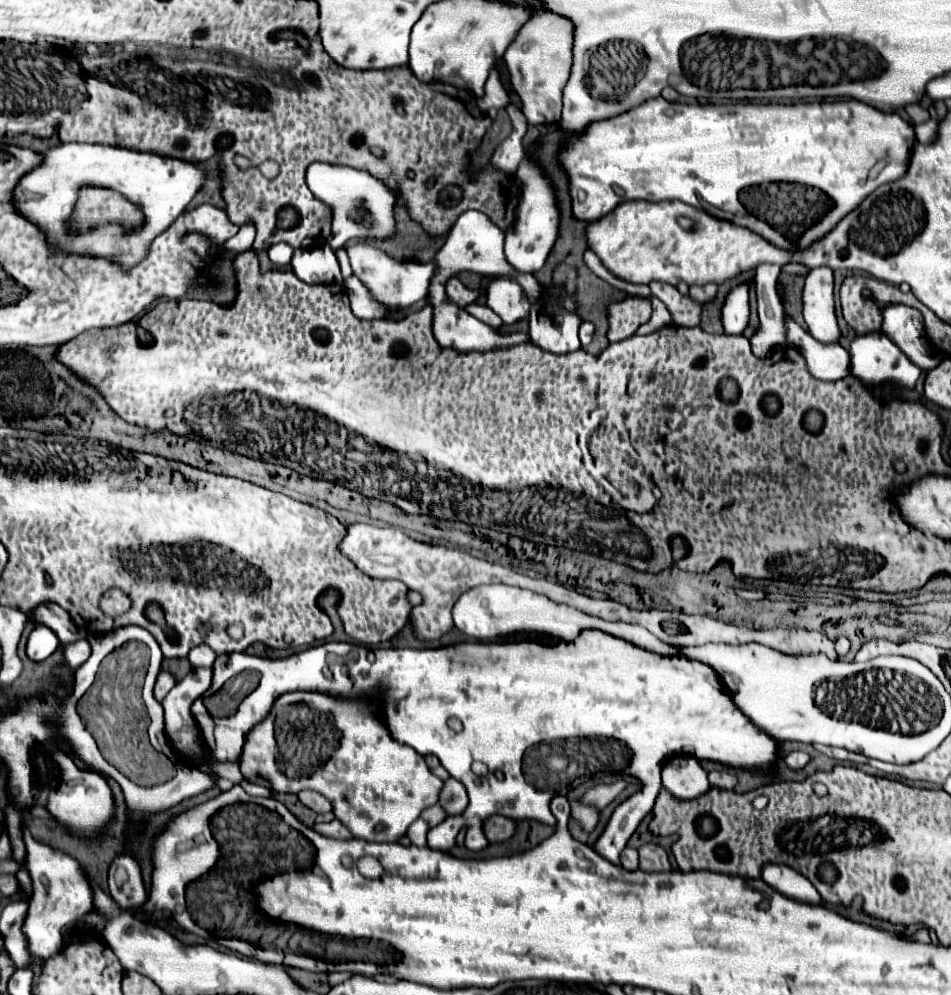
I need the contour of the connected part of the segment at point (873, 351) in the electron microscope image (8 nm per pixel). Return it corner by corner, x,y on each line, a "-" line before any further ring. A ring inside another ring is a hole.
872,332
872,334
864,334
852,340
850,344
850,366
852,366
852,374
856,378
860,378
862,382
866,382
868,386
880,384
880,382
896,382
904,388
914,388
918,376
920,376
920,368
902,352
896,348
896,344
882,332

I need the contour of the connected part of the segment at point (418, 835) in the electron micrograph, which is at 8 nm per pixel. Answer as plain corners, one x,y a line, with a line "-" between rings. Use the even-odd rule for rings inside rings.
418,818
410,828
408,828
408,832
406,832
406,836
412,840
412,844
416,844
416,846
426,846
426,834
428,834
428,824
422,820
422,818

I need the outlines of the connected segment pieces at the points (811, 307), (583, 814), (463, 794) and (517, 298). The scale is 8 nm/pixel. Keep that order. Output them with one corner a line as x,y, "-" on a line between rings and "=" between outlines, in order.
812,268
804,284
804,320
808,332
828,344
838,342
840,330
834,314
834,278
830,268
=
572,800
572,816
574,816
574,820
578,820
578,826
586,834
594,832
594,828
598,826
598,820
600,820
598,808
586,808
586,804
578,804
578,800
=
456,778
444,780
438,804
442,804
442,810
448,816
460,816
460,814
464,814
464,810
468,808
468,792
466,792
464,784
458,782
=
498,276
490,282
488,292
488,306
504,320
504,324
514,324
530,314
530,302
522,290
520,284
516,284
512,278

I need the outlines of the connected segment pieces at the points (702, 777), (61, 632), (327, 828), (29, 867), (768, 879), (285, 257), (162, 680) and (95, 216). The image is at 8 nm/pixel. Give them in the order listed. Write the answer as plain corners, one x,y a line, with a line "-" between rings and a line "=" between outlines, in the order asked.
674,756
662,768
662,786
678,800
694,800
710,790
706,774
694,756
=
46,602
46,604
40,604
36,610
30,610
28,618
36,624
48,626
60,640
62,648
66,648
66,644
72,644
74,640
80,640
78,628
74,620
70,620
70,614
54,602
=
332,820
328,824
314,824
312,828
318,834
328,836
328,838
334,838
334,840
350,840
352,838
352,834
346,830
346,826
342,822
338,822
338,820
=
24,838
24,842
26,858
22,862
22,868
30,874
32,880
32,898
24,922
24,932
28,936
30,950
46,960
64,946
62,928
70,922
78,922
80,916
92,910
94,890
90,886
88,874
82,870
82,864
76,858
36,838
=
764,864
762,868
762,880
770,888
778,888
780,894
784,896
794,896
794,900
800,902
814,902
820,904
820,894
812,886
812,882
802,876
798,870
786,866
786,864
=
280,242
280,244
274,244
268,248
268,256
276,266
288,266
292,252
294,252
294,248
290,248
286,242
=
160,672
158,682
156,682
156,686
154,686
154,698
156,698
158,702
162,702
164,696
172,690
174,684
176,684
176,680
174,680
172,674
168,674
168,672
=
84,188
80,190
80,200
72,214
72,222
76,222
82,230
100,222
120,222
126,228
142,226
142,212
122,198
118,192
104,188

